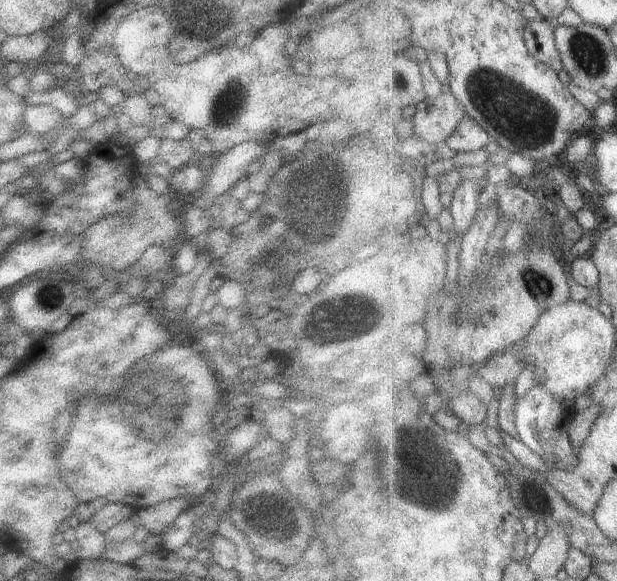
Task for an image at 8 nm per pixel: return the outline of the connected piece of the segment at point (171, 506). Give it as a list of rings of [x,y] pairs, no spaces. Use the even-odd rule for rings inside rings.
[[[178,498],[166,500],[156,505],[136,510],[135,521],[140,524],[148,533],[160,533],[166,531],[182,510],[188,507],[195,507],[186,499]]]

